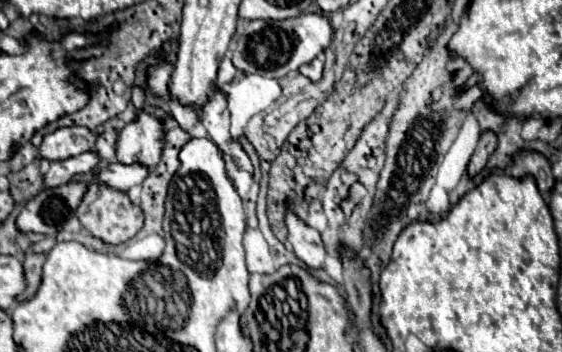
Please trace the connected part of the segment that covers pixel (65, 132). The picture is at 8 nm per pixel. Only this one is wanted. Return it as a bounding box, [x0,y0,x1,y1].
[39,127,95,161]

